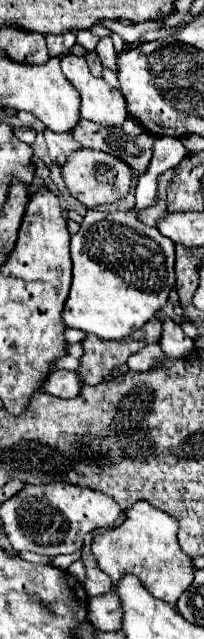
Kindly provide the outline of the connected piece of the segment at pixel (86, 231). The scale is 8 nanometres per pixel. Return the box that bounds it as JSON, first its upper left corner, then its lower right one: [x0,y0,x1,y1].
[63,137,187,339]

